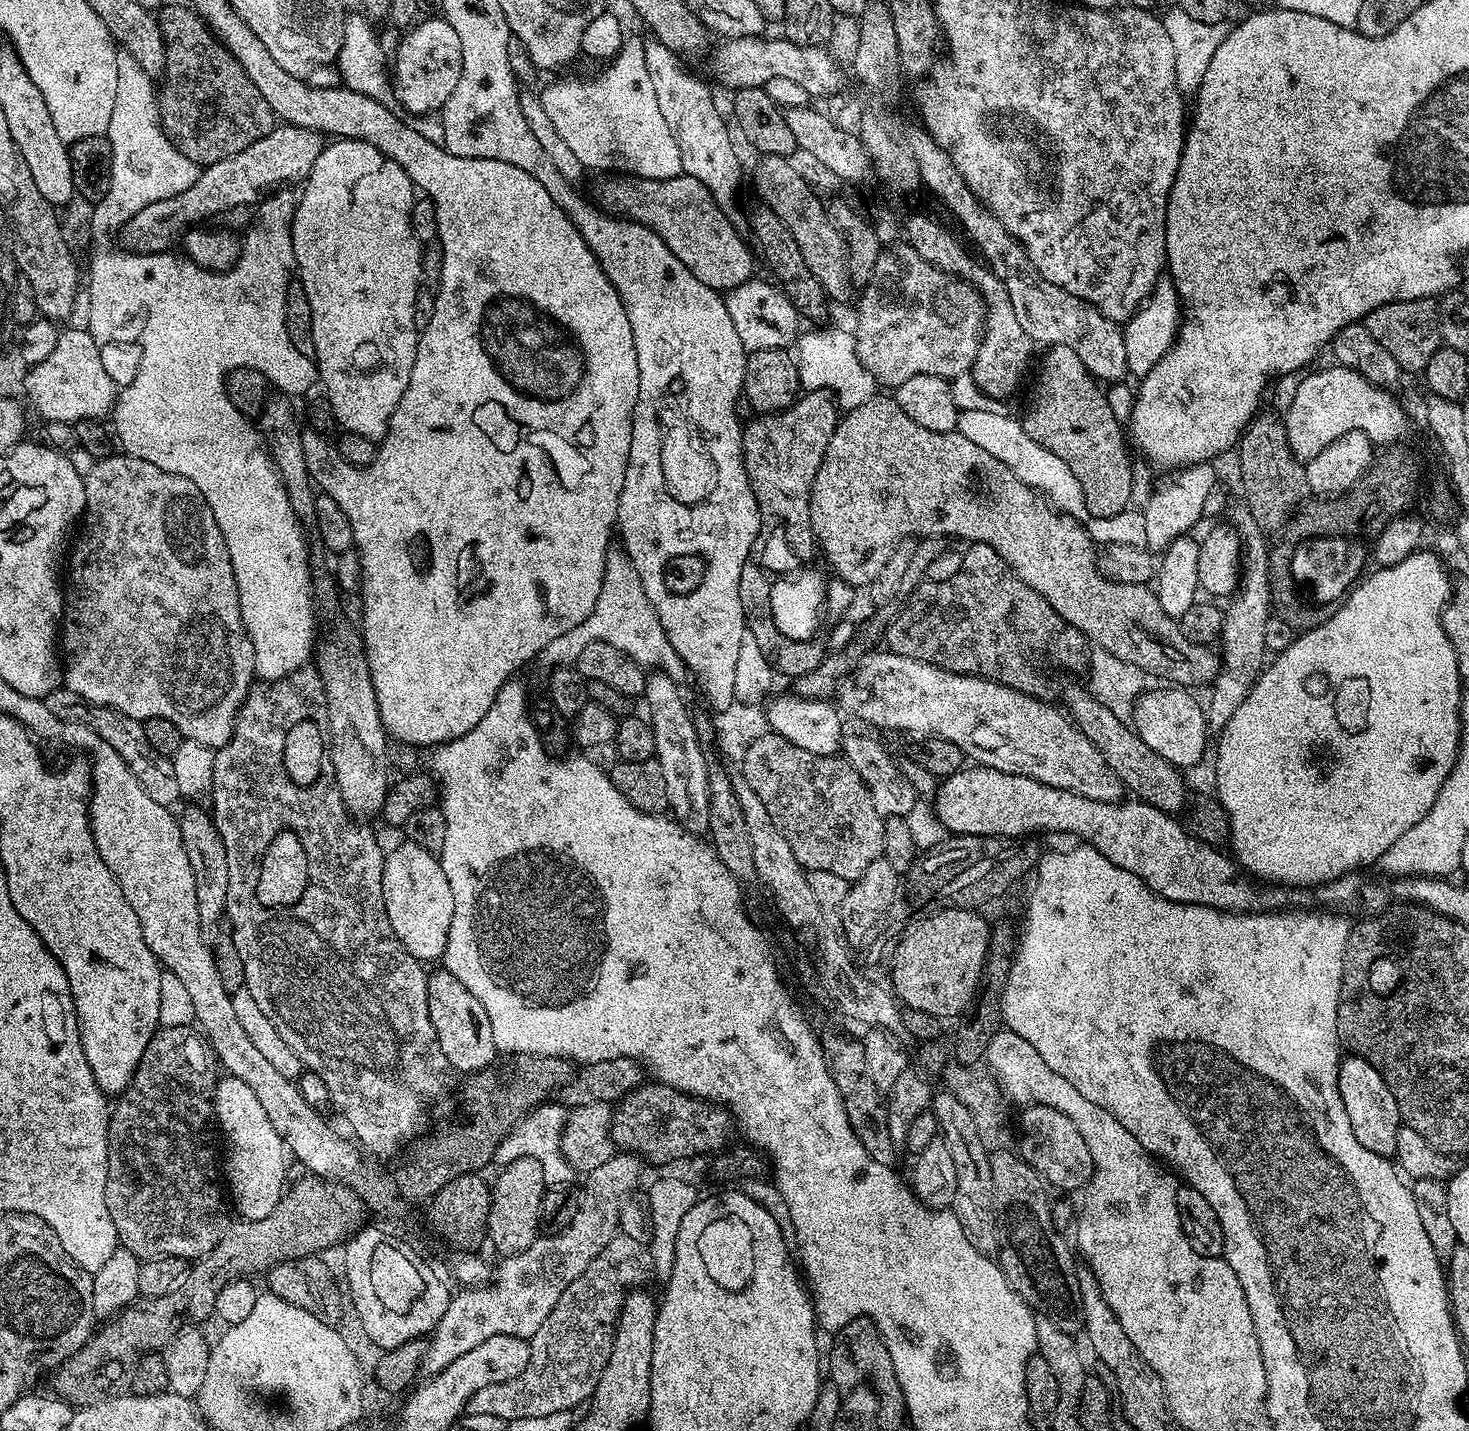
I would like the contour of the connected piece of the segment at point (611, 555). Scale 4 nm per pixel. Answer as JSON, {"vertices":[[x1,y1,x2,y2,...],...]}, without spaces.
{"vertices":[[620,546,609,547,602,590,598,590,598,602,594,602,594,610,586,618,586,622,578,622,574,630,558,634,558,638,554,638,550,646,540,651,539,663,548,664,547,666,575,665,578,654,582,654,582,650,586,650,590,642,610,642,610,646,622,650,641,668,665,672,671,680,684,682,684,679,689,679,688,668,682,662,678,650,670,646,670,638,666,638,666,630,662,630,662,622,650,598,646,598,646,590,642,590,642,578,638,578,634,562,630,562]]}

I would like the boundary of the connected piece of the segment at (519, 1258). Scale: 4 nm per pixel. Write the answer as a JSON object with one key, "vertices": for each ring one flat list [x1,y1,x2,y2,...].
{"vertices":[[617,1151,608,1161,602,1162,602,1166,590,1170,583,1177,584,1193,579,1193,574,1218,562,1231,540,1234,532,1245,526,1247,526,1250,513,1256,503,1257,497,1268,495,1265,490,1282,483,1286,465,1287,460,1290,464,1292,458,1293,457,1296,455,1293,448,1301,446,1314,442,1314,438,1326,430,1334,426,1354,422,1354,421,1373,425,1377,438,1375,442,1370,446,1370,446,1366,450,1366,450,1362,462,1358,466,1350,474,1350,478,1342,486,1342,486,1338,517,1336,531,1341,532,1336,538,1334,538,1326,542,1326,542,1322,546,1322,546,1317,550,1315,550,1310,554,1310,558,1298,562,1298,562,1290,566,1290,566,1286,570,1286,570,1282,574,1282,574,1278,578,1278,578,1274,582,1274,582,1270,586,1270,590,1262,599,1260,605,1255,604,1247,611,1242,612,1235,615,1237,618,1232,620,1203,637,1191,640,1164,642,1165,641,1157,634,1156,631,1152]]}

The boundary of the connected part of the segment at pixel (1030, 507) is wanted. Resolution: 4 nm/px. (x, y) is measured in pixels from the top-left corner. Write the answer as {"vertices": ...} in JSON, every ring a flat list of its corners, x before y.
{"vertices":[[875,394,868,402,862,403,862,406,843,413,842,419,837,423,834,434,830,438,830,446,826,446,822,466,818,466,818,474,814,478,814,486,810,494,810,522,812,523,812,535,817,541,820,539,820,548,824,551,829,566,836,571,835,575,857,590,867,589,874,582,874,578,878,578,878,573,882,571,882,566,886,566,892,549,898,543,896,535,899,532,943,534,948,538,961,536,964,542,990,545,1003,558,1011,572,1018,578,1022,578,1022,582,1026,582,1026,586,1030,586,1030,590,1042,594,1042,598,1046,598,1046,602,1050,602,1050,606,1054,606,1054,610,1058,610,1058,614,1062,614,1062,618,1066,618,1066,622,1070,622,1070,626,1074,626,1082,633,1089,645,1096,645,1102,647,1103,650,1108,650,1122,662,1138,666,1138,669,1147,672,1157,681,1167,682,1169,685,1185,690,1197,690,1196,688,1202,687,1203,684,1211,685,1220,672,1221,657,1217,653,1215,656,1211,652,1212,648,1207,644,1190,642,1190,638,1186,638,1186,634,1182,634,1179,623,1173,617,1168,616,1166,610,1162,610,1155,591,1148,584,1123,584,1104,575,1098,563,1097,545,1074,517,1067,516,1064,512,1053,508,1045,497,1030,486,1023,484,1002,461,994,458,994,454,986,454,986,450,982,450,982,446,974,446,974,442,970,442,970,438,966,438,960,432,938,434,938,430,926,430,924,427,918,426,918,422,911,420,891,395]]}

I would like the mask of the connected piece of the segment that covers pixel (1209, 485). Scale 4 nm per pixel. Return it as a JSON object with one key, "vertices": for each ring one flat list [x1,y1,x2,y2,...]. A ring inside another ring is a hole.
{"vertices":[[1213,463,1192,464,1177,471,1172,480,1164,481,1150,496,1143,507,1146,522,1147,548,1152,552,1162,552,1174,540,1187,535,1192,526,1203,519,1206,497,1215,489,1216,467]]}

